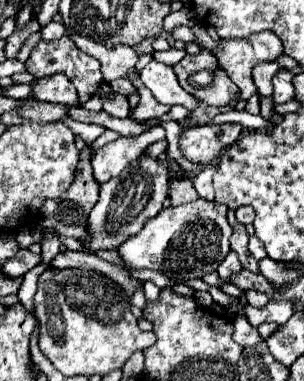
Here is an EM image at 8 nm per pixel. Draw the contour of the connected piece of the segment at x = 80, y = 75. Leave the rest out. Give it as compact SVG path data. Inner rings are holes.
M61 36L59 40L51 40L51 42L41 40L41 42L33 48L33 52L31 52L29 60L25 62L25 66L27 66L27 72L33 74L37 80L39 80L39 78L45 78L45 76L51 76L51 74L57 74L57 72L67 74L69 80L75 84L75 88L77 88L77 92L79 92L81 104L87 102L87 100L97 92L97 88L99 88L99 84L101 84L101 80L103 80L101 70L99 70L99 68L101 68L99 60L93 58L93 56L89 56L89 54L85 54L83 50L79 50L77 44L75 44L69 36Z

